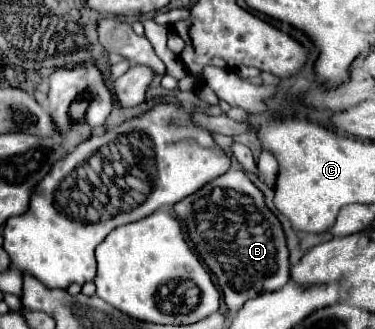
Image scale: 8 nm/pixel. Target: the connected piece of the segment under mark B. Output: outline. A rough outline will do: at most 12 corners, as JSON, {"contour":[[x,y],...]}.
{"contour":[[244,169],[176,203],[236,313],[280,291],[288,245]]}

